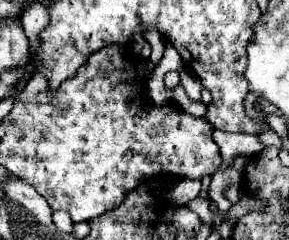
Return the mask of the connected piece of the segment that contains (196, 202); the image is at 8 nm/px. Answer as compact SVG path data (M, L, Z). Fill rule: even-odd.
M198 196L198 198L194 198L194 200L188 202L188 208L190 208L192 212L196 212L196 214L202 218L202 222L208 222L208 224L210 224L210 222L212 222L212 214L210 214L210 210L208 210L208 204L210 204L210 202L208 202L206 198L200 198L200 196Z

